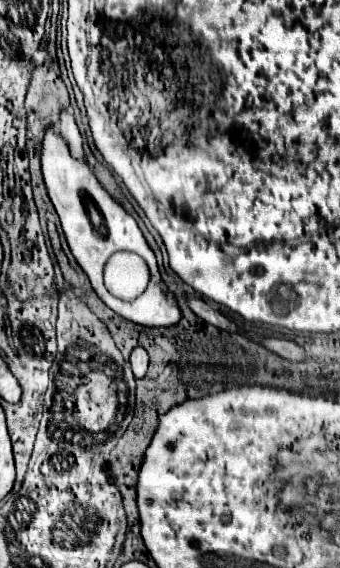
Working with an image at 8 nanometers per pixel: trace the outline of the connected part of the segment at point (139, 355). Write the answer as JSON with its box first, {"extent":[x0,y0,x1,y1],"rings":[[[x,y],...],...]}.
{"extent":[130,347,148,379],"rings":[[[136,347],[130,355],[130,365],[132,365],[132,373],[136,379],[142,379],[146,375],[146,367],[148,367],[148,355],[142,347]]]}

